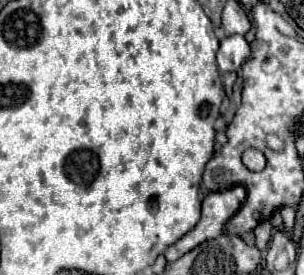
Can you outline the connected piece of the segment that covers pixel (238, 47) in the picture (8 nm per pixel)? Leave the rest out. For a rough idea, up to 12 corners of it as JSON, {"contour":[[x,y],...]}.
{"contour":[[241,34],[221,40],[219,70],[239,70],[249,58],[249,44]]}

